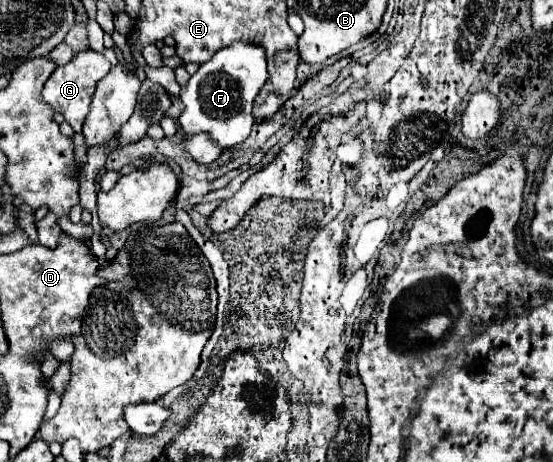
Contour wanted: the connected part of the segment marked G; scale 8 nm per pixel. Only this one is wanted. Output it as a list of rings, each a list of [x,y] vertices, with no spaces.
[[[92,49],[80,51],[74,55],[74,59],[70,63],[66,63],[64,67],[58,67],[44,85],[44,91],[42,91],[44,101],[48,105],[52,105],[60,115],[64,115],[66,123],[76,133],[82,131],[82,125],[86,121],[86,115],[90,111],[90,103],[92,103],[92,97],[96,91],[96,83],[102,75],[106,75],[106,69],[110,69],[110,63],[102,53],[92,51]]]

